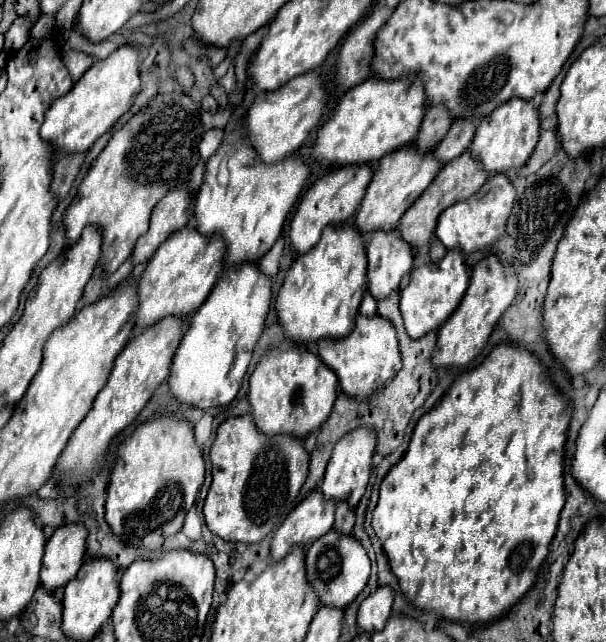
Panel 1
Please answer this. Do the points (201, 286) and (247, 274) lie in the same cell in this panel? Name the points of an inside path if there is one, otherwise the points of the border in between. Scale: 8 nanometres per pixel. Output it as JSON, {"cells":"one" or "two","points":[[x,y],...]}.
{"cells":"two","points":[[187,321],[197,311],[197,308],[200,308],[201,304],[205,302],[225,266]]}

